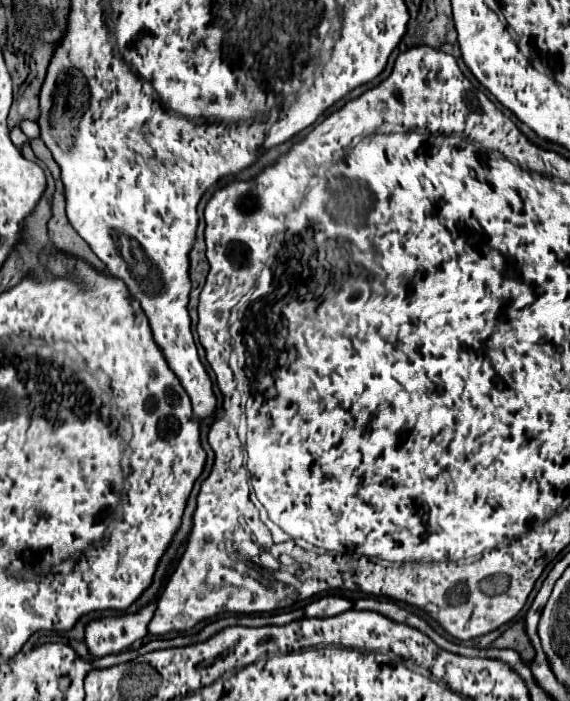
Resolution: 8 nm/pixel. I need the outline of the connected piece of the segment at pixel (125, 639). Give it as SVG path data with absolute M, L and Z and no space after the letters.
M157 598L145 604L135 614L105 616L99 620L91 620L85 626L85 644L91 656L101 658L107 654L117 654L127 650L135 640L141 640L147 634L147 626L153 618L155 606Z

